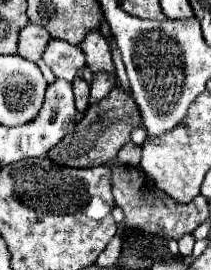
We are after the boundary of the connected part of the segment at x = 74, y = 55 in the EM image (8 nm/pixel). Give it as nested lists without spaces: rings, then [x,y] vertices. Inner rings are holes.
[[[56,39],[48,41],[42,61],[52,69],[52,73],[58,79],[66,79],[70,83],[78,77],[80,69],[86,65],[86,57],[84,51],[80,51],[80,47]]]

